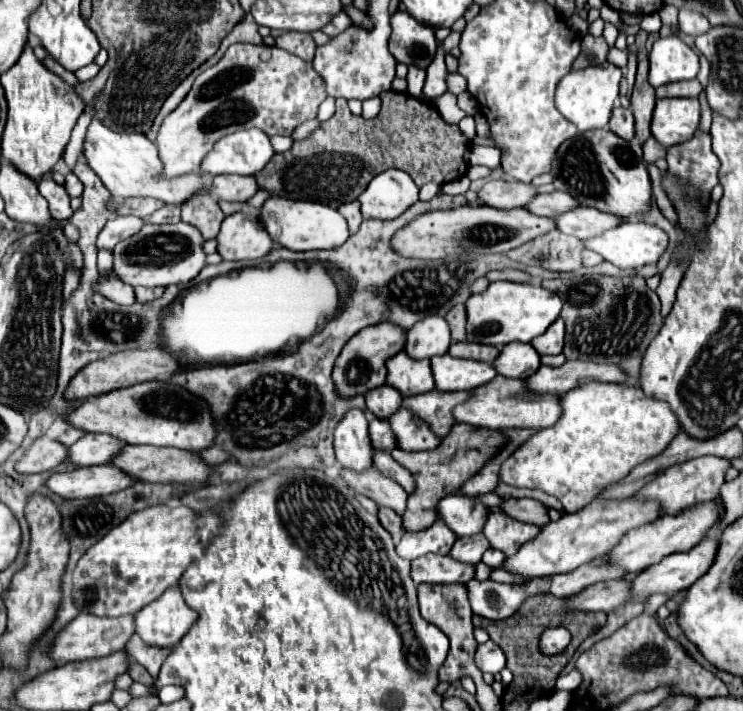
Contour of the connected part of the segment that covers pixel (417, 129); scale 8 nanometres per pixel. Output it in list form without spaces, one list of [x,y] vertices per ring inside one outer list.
[[[386,91],[380,95],[380,101],[382,101],[382,111],[378,113],[378,117],[364,119],[364,117],[352,115],[346,99],[336,99],[336,113],[332,119],[324,121],[322,127],[314,131],[308,139],[294,141],[294,145],[288,151],[274,155],[268,161],[268,165],[256,173],[260,189],[270,191],[272,195],[326,203],[338,209],[346,201],[358,199],[360,193],[366,189],[366,185],[388,167],[398,167],[410,173],[418,187],[430,181],[436,181],[442,185],[442,183],[460,179],[466,173],[464,153],[470,147],[470,139],[466,139],[466,135],[460,131],[458,125],[448,125],[430,103],[410,97],[406,93]]]

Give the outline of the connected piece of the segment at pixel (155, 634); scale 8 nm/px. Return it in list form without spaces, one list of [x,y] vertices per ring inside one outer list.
[[[174,587],[136,613],[136,633],[150,645],[174,647],[196,619],[198,613],[186,605],[180,587]]]

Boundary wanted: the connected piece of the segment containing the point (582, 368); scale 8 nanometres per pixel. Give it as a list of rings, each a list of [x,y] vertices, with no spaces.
[[[566,361],[562,367],[542,365],[530,379],[528,387],[536,393],[564,395],[590,381],[626,383],[628,375],[618,365],[598,365],[590,361]]]

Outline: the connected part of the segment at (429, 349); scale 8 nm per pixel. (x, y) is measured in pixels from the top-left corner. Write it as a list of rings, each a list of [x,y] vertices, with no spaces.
[[[426,317],[406,333],[404,351],[412,359],[430,359],[434,355],[444,355],[450,347],[450,329],[444,317]]]

